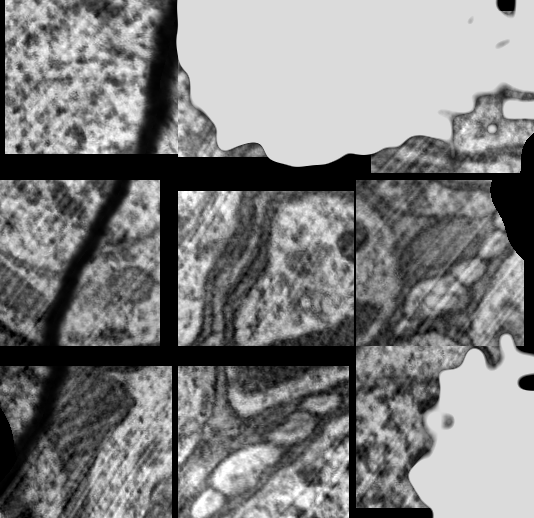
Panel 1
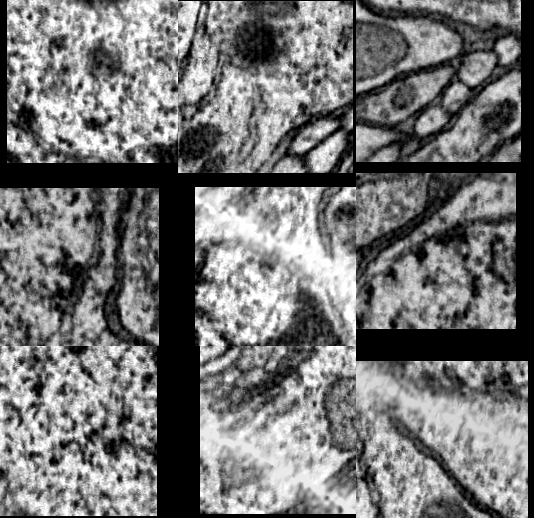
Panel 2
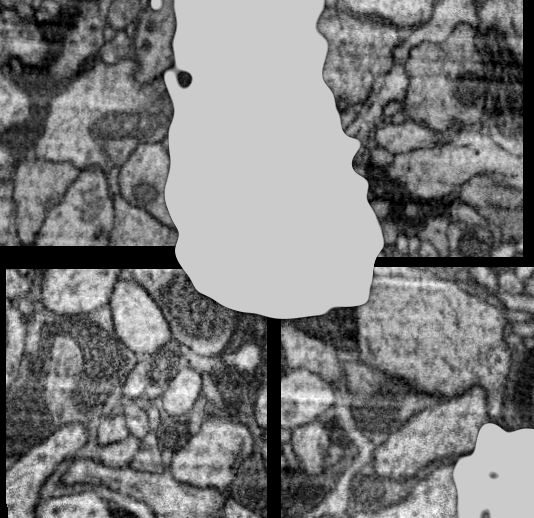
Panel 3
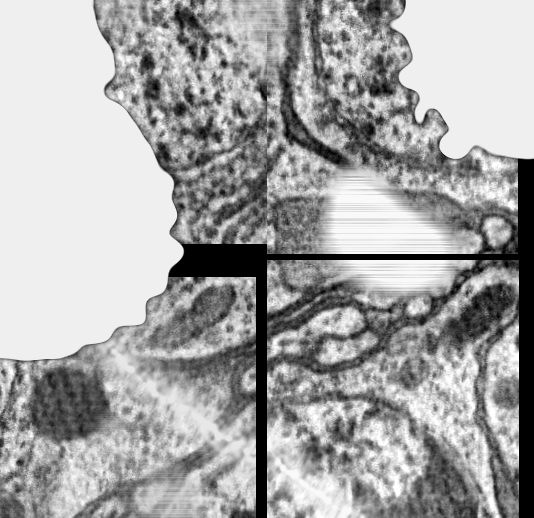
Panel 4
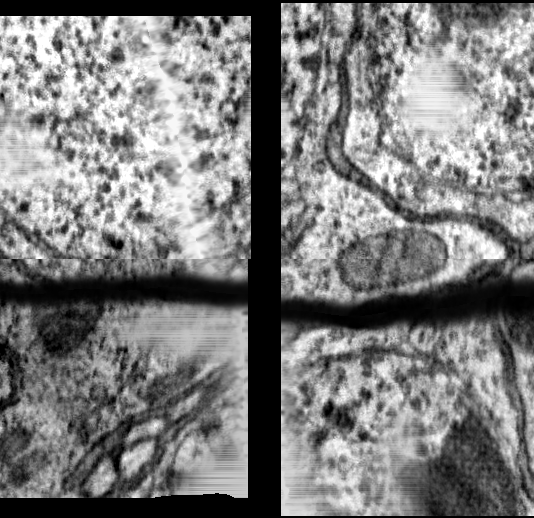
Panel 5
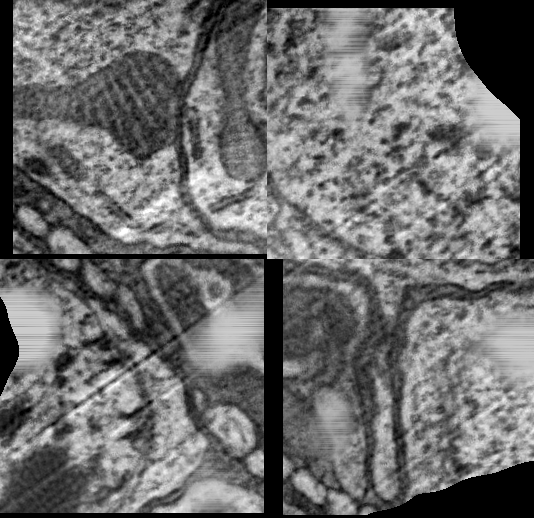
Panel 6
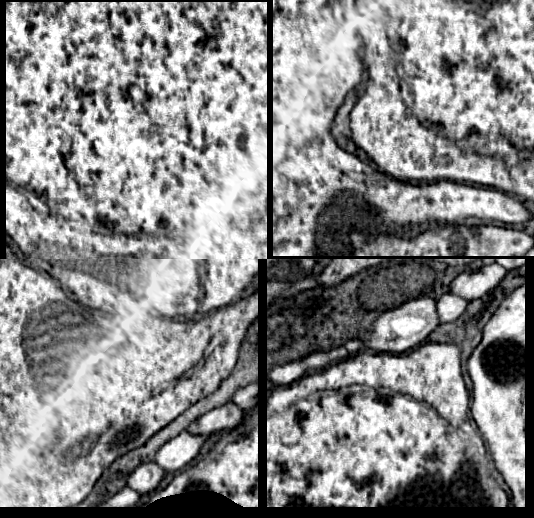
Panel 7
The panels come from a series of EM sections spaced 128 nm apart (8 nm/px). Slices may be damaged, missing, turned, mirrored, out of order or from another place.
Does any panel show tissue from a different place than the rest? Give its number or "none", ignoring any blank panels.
3

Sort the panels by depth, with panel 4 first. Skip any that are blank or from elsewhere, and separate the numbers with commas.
4, 2, 5, 7, 6, 1

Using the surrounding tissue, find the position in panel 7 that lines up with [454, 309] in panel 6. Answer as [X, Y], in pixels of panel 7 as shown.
[376, 98]

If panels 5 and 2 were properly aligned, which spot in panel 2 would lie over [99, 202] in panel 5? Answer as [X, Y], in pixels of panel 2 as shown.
[81, 491]

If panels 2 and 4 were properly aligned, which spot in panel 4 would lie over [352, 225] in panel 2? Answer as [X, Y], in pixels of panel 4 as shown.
[499, 382]

